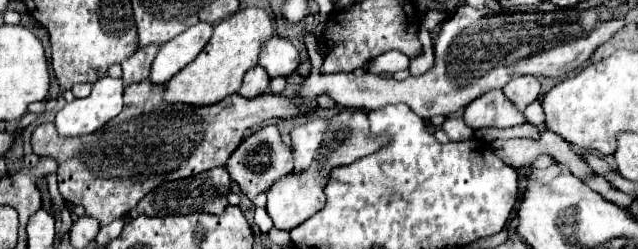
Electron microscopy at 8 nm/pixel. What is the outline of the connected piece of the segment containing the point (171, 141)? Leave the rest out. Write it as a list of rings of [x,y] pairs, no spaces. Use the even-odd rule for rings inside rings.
[[[149,81],[133,83],[123,93],[123,111],[91,135],[65,139],[53,123],[43,123],[33,131],[33,153],[59,161],[59,193],[65,201],[83,205],[87,215],[107,225],[115,217],[127,215],[157,185],[225,165],[247,129],[273,117],[297,119],[303,109],[295,99],[271,93],[255,99],[231,95],[205,107],[165,103],[163,95],[165,89],[161,85]]]

